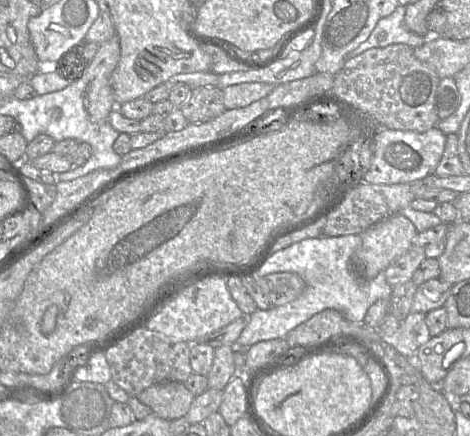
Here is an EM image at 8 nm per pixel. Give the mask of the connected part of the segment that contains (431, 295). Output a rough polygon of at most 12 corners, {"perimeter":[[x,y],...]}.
{"perimeter":[[440,277],[416,289],[411,312],[444,307],[451,284]]}

